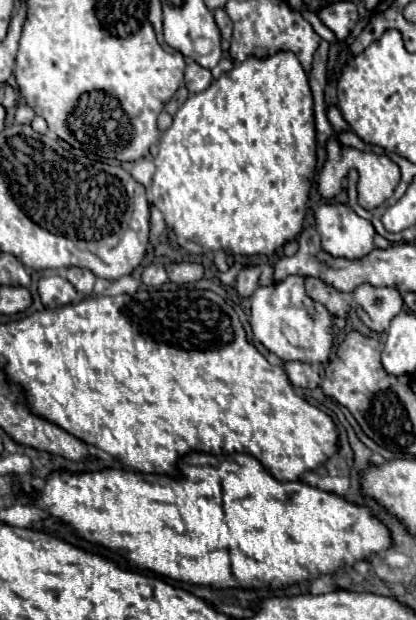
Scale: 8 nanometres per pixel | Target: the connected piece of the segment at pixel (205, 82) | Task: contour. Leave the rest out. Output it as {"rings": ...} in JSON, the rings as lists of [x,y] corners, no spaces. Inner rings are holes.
{"rings":[[[189,62],[185,68],[185,86],[189,92],[203,92],[213,82],[213,76],[207,68],[199,66],[197,62]]]}

